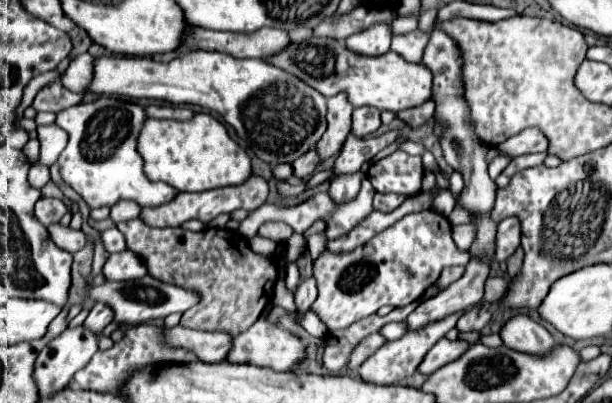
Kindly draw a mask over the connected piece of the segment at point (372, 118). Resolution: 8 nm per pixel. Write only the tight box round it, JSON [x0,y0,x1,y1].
[351,107,381,137]

